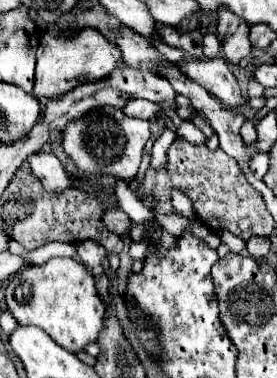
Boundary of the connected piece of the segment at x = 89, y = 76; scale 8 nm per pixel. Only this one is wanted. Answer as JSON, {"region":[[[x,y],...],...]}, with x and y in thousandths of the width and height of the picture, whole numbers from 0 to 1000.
{"region":[[[310,74],[296,79],[267,106],[202,101],[181,85],[144,85],[144,116],[130,138],[130,222],[123,222],[123,254],[137,259],[188,259],[224,254],[245,238],[310,222],[390,206],[419,169],[440,164],[440,138],[419,111],[397,111],[361,79]]]}

